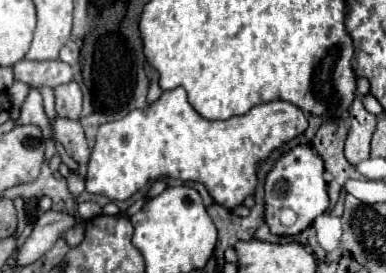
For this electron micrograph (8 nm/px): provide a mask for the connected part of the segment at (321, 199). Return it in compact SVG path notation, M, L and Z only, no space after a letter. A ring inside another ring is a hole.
M297 146L289 154L277 160L275 168L265 178L265 220L271 228L271 234L297 236L303 230L307 230L319 214L327 210L329 196L327 196L327 182L323 178L323 172L325 172L323 160L311 146ZM285 208L291 208L297 216L297 220L291 226L281 224L281 212Z

